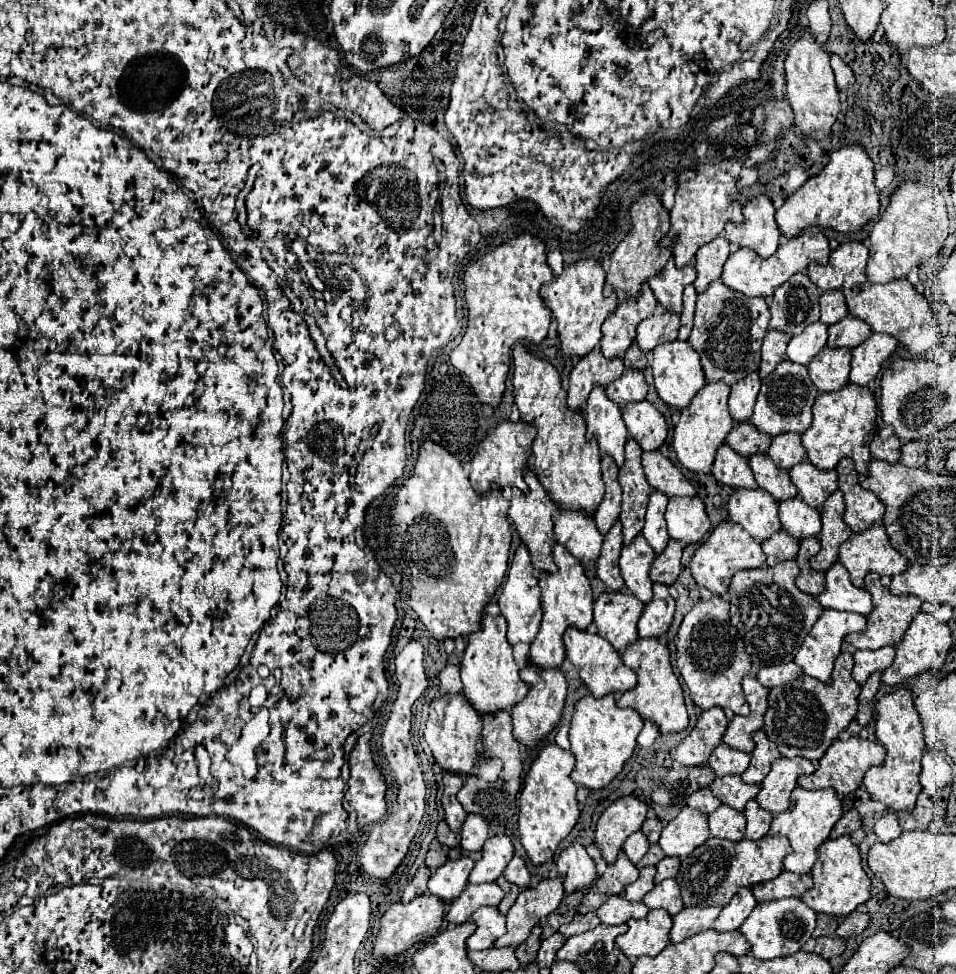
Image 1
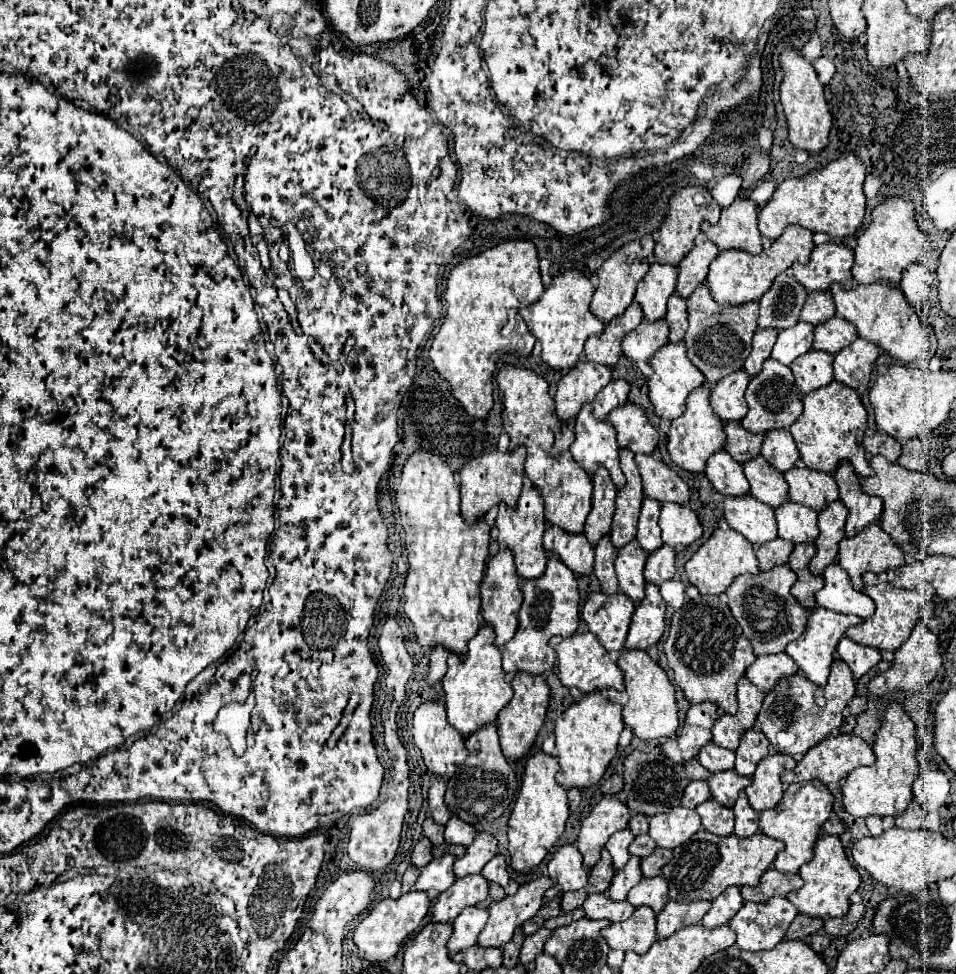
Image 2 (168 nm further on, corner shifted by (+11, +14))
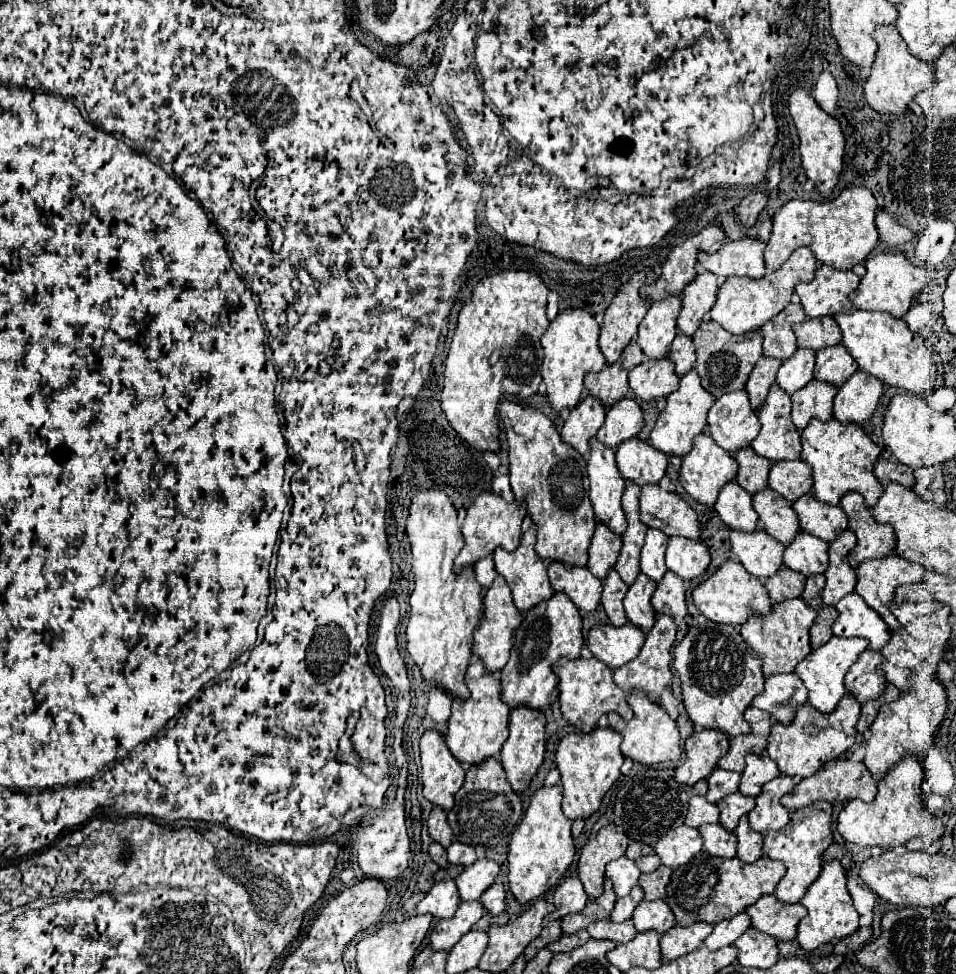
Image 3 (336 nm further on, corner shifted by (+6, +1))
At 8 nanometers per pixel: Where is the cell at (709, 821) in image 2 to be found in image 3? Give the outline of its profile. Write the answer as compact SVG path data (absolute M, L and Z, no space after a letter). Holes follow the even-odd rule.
M719 823L703 825L699 827L699 833L703 837L703 849L711 857L735 857L737 837L733 833L727 833Z

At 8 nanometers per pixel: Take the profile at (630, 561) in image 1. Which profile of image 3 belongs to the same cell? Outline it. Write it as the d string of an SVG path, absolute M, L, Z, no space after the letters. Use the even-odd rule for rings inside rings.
M639 575L635 585L629 587L623 603L627 611L627 619L637 625L643 633L649 633L655 625L655 609L651 607L651 595L655 591L655 583L647 575Z

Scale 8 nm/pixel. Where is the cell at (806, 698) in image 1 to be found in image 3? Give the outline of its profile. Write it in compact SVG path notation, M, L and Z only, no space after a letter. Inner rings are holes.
M851 695L843 697L843 701L839 703L839 709L835 709L835 713L829 713L829 715L823 715L817 709L813 709L809 703L805 703L803 709L799 709L799 713L795 715L795 721L791 723L791 727L785 727L779 723L771 727L767 753L777 763L783 775L797 777L797 779L811 777L827 761L841 757L855 743L855 735L857 735L855 725L859 719L859 711L861 711L861 705Z

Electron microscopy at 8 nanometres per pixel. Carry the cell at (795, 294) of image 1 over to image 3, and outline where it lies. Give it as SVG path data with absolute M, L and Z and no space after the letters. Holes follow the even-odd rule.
M789 303L777 317L767 321L763 325L763 355L775 357L779 361L787 361L795 351L795 331L793 325L799 325L805 321L805 313L799 303Z

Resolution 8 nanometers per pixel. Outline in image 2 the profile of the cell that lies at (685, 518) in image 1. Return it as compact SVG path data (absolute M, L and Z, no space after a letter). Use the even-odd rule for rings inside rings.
M662 502L658 524L662 528L662 542L670 544L676 550L684 550L696 538L702 536L702 526L698 522L698 516L690 506L684 504Z

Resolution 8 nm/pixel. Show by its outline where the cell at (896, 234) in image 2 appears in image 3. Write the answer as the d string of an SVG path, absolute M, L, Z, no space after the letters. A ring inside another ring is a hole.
M897 249L867 259L865 267L867 267L865 277L861 279L859 287L851 293L851 303L855 305L855 309L863 309L863 311L887 311L893 317L903 317L909 311L913 297L931 281L931 273L925 267L913 265Z

